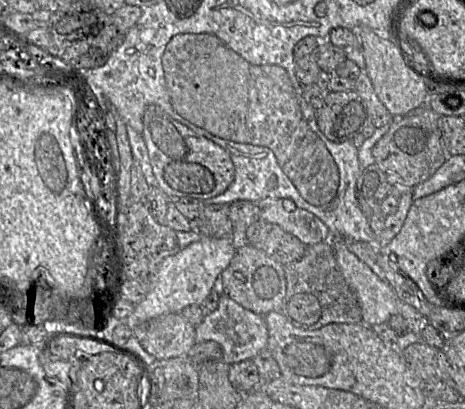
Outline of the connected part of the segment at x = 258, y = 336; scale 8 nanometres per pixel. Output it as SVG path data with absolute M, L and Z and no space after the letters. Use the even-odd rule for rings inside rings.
M221 294L217 309L206 313L202 322L195 327L195 343L217 342L222 349L221 360L228 365L252 360L261 350L267 348L268 329L264 317L243 308L228 295Z

